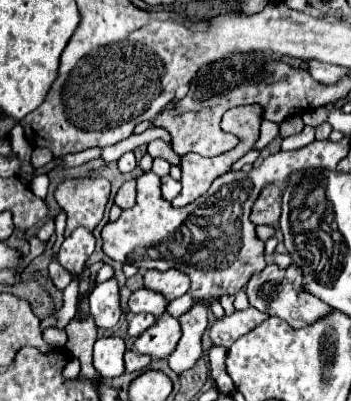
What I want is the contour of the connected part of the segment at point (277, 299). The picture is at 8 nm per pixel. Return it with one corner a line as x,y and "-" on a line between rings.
267,263
267,267
263,271
259,271
257,275
253,275
249,279
245,293
249,297
249,303
255,309
259,309
261,313
267,313
267,315
281,317
295,329
307,327
331,311
331,307
321,303
321,299
301,291
301,269
297,265
291,265
289,269
279,269
275,263

